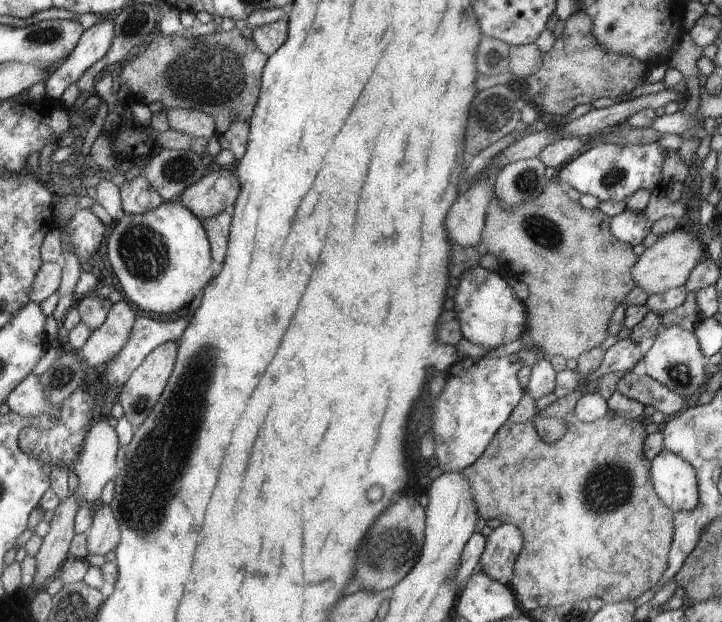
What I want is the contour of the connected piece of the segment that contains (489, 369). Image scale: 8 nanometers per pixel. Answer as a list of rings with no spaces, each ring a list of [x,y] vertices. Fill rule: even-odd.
[[[513,353],[502,358],[463,358],[449,368],[444,391],[432,402],[432,428],[426,432],[434,437],[434,456],[443,472],[463,471],[474,464],[490,446],[499,428],[510,420],[512,411],[526,394],[517,379],[522,366]]]

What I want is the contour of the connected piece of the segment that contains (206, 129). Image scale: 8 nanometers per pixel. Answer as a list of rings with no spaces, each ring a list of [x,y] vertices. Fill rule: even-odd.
[[[180,107],[168,110],[167,114],[170,129],[207,139],[217,134],[218,125],[215,123],[215,117],[203,110]]]

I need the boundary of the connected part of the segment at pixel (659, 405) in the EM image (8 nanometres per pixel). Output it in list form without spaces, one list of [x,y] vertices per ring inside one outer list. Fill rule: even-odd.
[[[634,372],[626,374],[619,380],[617,391],[645,406],[654,406],[668,419],[674,418],[690,404],[689,400],[682,398],[667,386]]]

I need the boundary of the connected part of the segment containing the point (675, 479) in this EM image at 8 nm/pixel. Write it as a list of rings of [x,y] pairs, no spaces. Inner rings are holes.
[[[662,449],[651,460],[651,481],[674,512],[694,512],[700,503],[698,470],[683,456]]]

